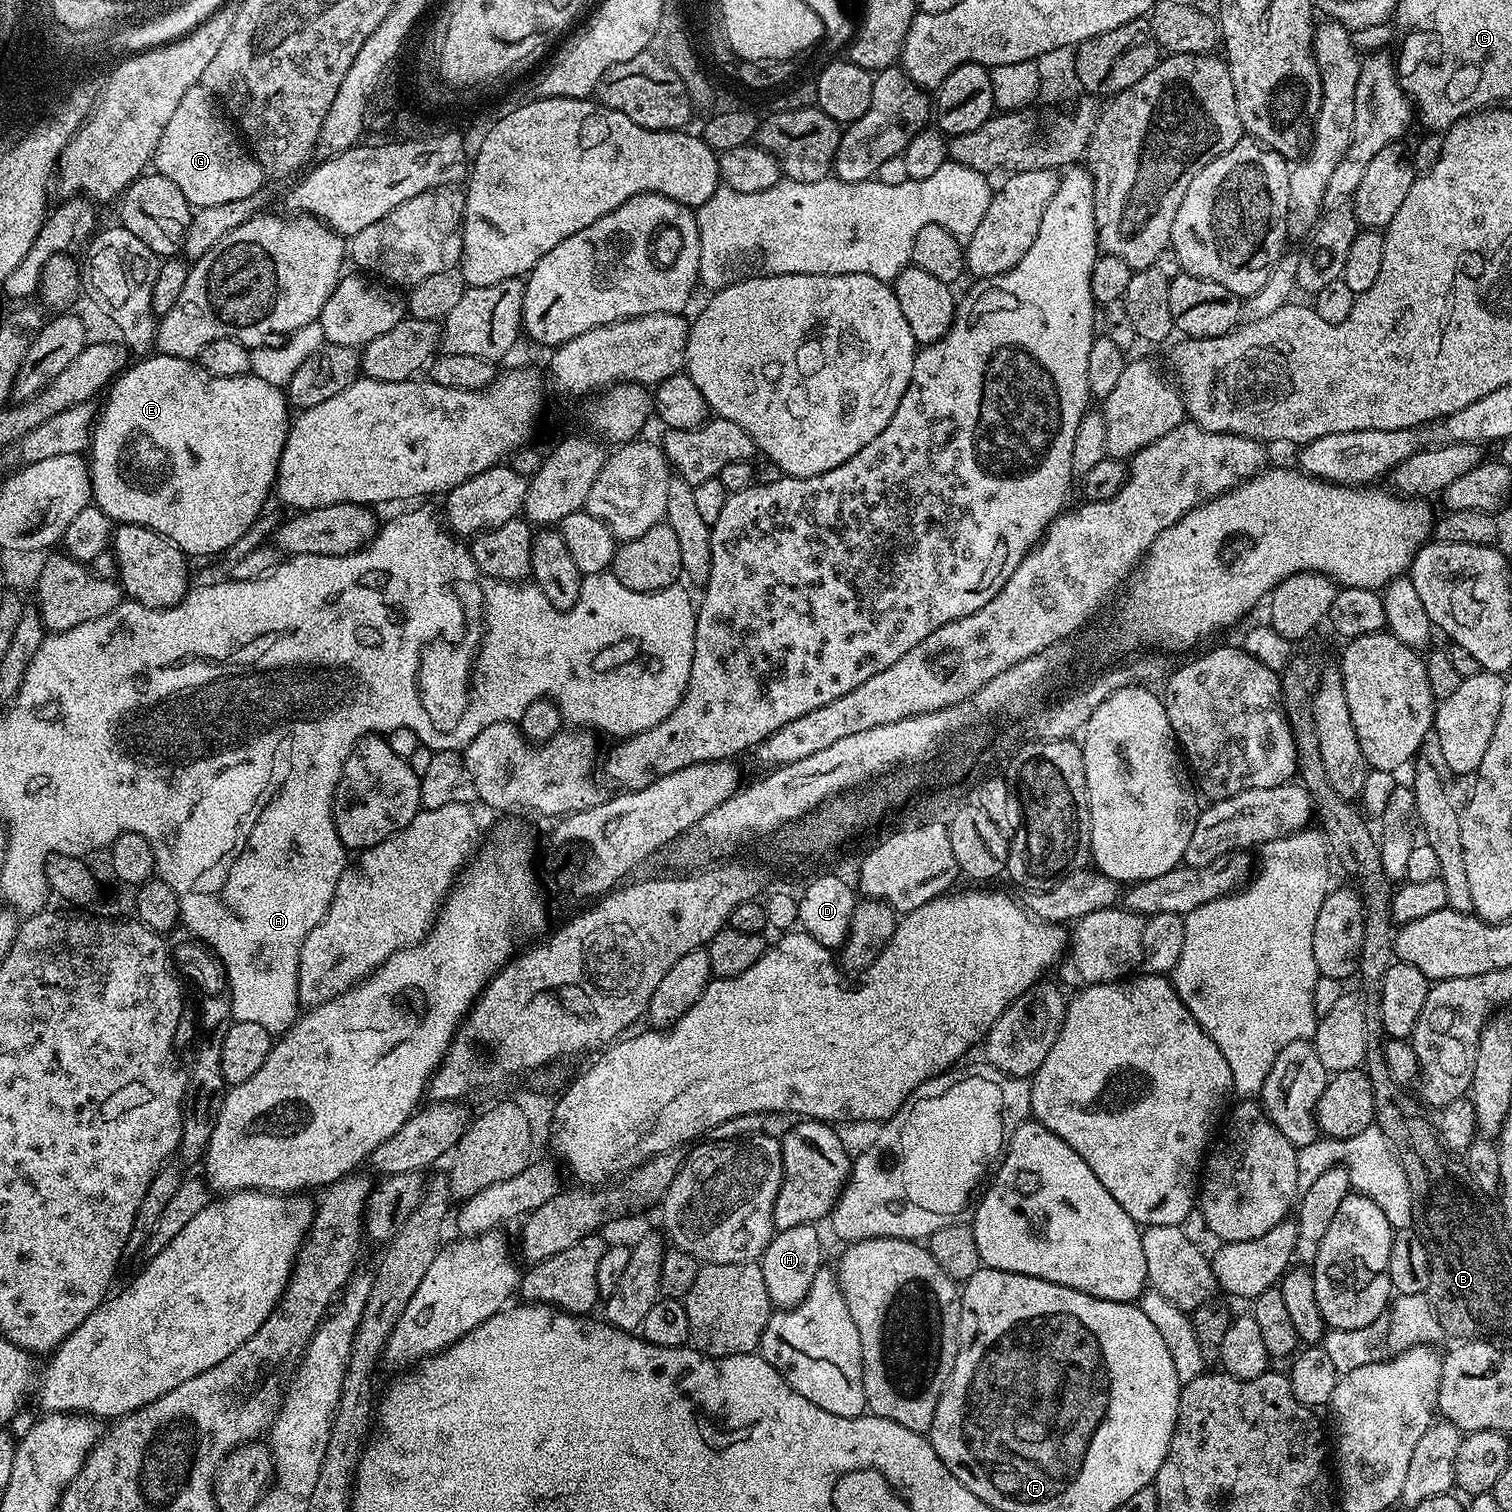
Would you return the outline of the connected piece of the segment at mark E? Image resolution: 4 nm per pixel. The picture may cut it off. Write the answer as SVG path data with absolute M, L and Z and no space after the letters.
M148 354L131 366L124 369L112 381L103 397L104 408L97 415L92 425L92 442L90 445L90 459L88 473L92 476L92 500L95 507L102 509L117 525L137 524L146 526L166 539L173 540L189 557L216 556L227 553L228 548L237 542L256 522L265 511L268 496L273 495L276 482L278 462L282 458L282 450L286 446L288 429L290 427L290 405L287 395L277 385L266 382L254 375L239 376L238 378L218 378L212 376L199 363L183 360L177 356L161 356Z

